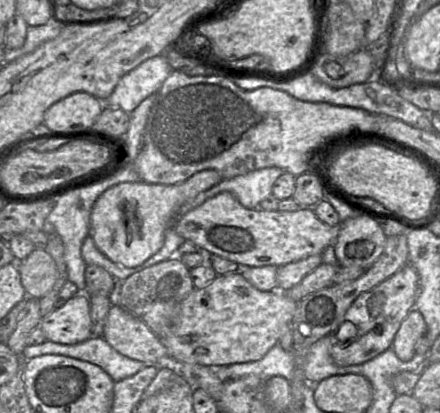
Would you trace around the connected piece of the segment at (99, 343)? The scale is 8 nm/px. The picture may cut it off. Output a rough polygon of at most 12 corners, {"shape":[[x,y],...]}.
{"shape":[[103,337],[73,345],[27,345],[22,360],[63,355],[95,364],[114,382],[146,364],[117,352]]}

